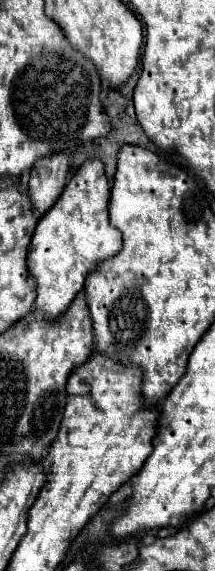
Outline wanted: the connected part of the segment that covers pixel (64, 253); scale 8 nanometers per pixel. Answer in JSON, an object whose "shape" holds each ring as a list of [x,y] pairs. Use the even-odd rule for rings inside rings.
{"shape":[[[94,158],[86,160],[66,184],[54,206],[42,214],[30,242],[28,268],[38,282],[34,308],[50,320],[58,318],[76,294],[82,290],[86,276],[104,258],[114,256],[122,248],[122,234],[110,224],[108,216],[110,186],[106,186],[104,164]]]}

